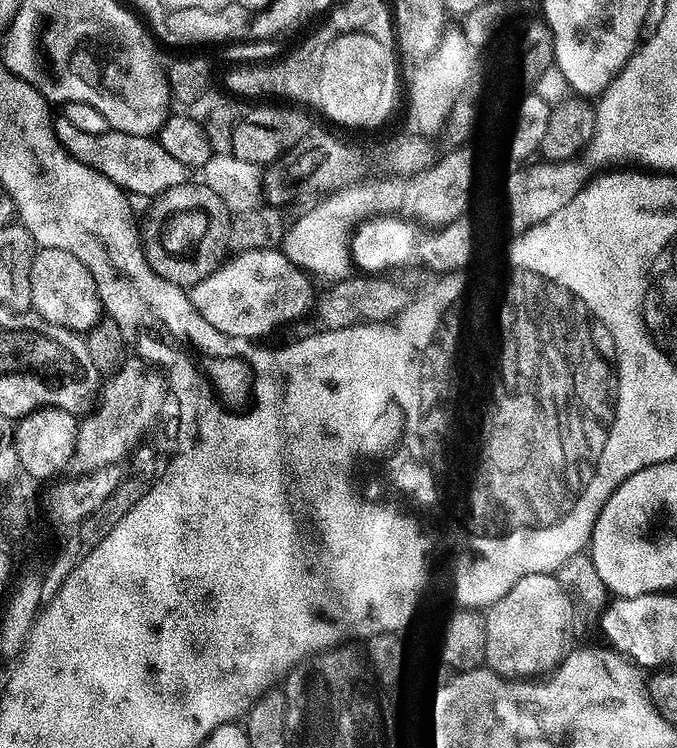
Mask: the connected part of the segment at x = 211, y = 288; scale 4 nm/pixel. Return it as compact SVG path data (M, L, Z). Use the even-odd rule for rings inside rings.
M255 248L254 251L235 253L229 258L188 292L189 300L199 316L220 333L258 340L260 336L304 317L311 308L313 311L316 304L313 281L296 264L290 263L281 249Z

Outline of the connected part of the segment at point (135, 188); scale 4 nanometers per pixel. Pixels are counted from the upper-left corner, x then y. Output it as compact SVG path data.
M105 130L95 137L96 148L92 157L86 160L89 168L114 182L125 193L155 198L171 187L185 183L189 179L189 165L178 162L166 154L155 139L134 134L122 134Z

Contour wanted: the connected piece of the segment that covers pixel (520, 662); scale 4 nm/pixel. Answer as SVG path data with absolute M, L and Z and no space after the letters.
M526 574L514 590L487 609L486 664L500 676L536 678L563 662L574 644L571 598L559 575Z

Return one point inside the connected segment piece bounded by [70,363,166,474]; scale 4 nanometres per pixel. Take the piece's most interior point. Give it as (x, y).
(131, 400)

